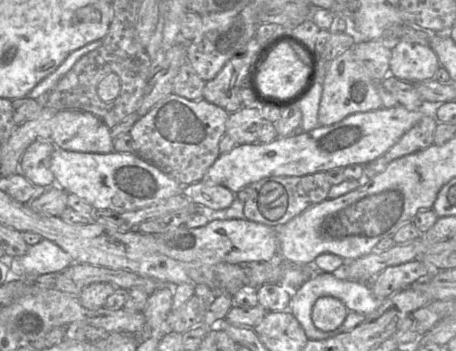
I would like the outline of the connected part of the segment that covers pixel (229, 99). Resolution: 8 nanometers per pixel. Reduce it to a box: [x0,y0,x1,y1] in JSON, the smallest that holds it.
[203,38,260,114]

